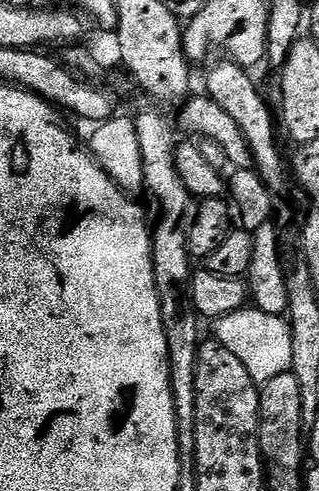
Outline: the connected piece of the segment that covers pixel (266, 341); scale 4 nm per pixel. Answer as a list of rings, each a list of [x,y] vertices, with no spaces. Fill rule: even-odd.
[[[244,308],[214,319],[214,341],[225,344],[241,364],[245,364],[245,372],[256,384],[273,380],[273,376],[292,373],[293,364],[291,326],[286,317],[278,314],[266,314],[254,308]]]

